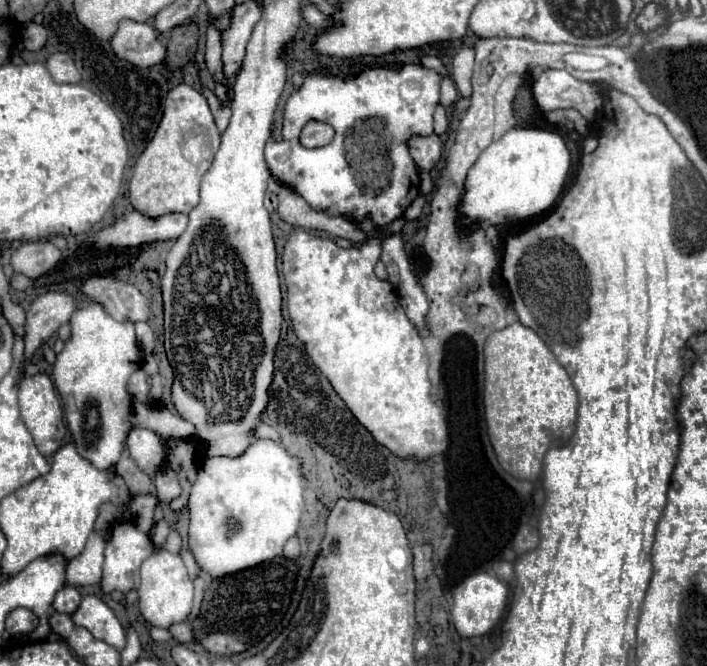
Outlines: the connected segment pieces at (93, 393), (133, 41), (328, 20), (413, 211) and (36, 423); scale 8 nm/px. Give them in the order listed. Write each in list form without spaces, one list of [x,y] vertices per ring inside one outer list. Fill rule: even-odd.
[[[98,303],[78,309],[72,315],[70,325],[72,337],[66,341],[52,367],[54,385],[60,391],[68,429],[78,453],[82,453],[82,457],[86,457],[96,469],[112,469],[120,461],[126,435],[132,429],[128,377],[142,363],[134,325],[112,319]]]
[[[120,21],[116,35],[110,41],[112,51],[136,67],[152,67],[164,61],[166,45],[162,43],[162,33],[158,33],[150,23]]]
[[[308,5],[308,7],[302,7],[302,15],[304,19],[314,27],[314,29],[324,29],[324,27],[332,27],[336,25],[338,21],[334,21],[330,15],[324,15],[320,13],[314,5]]]
[[[418,195],[418,197],[412,201],[412,205],[406,209],[404,219],[406,219],[406,221],[416,221],[416,219],[420,217],[420,213],[422,213],[424,203],[426,203],[426,197],[424,197],[424,195]]]
[[[48,375],[26,377],[18,389],[18,405],[38,451],[50,459],[60,449],[62,407]]]

